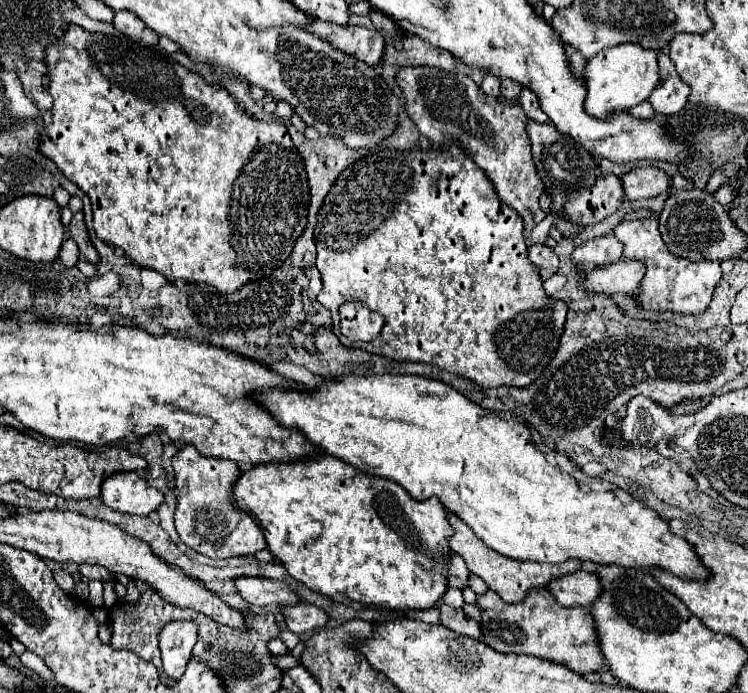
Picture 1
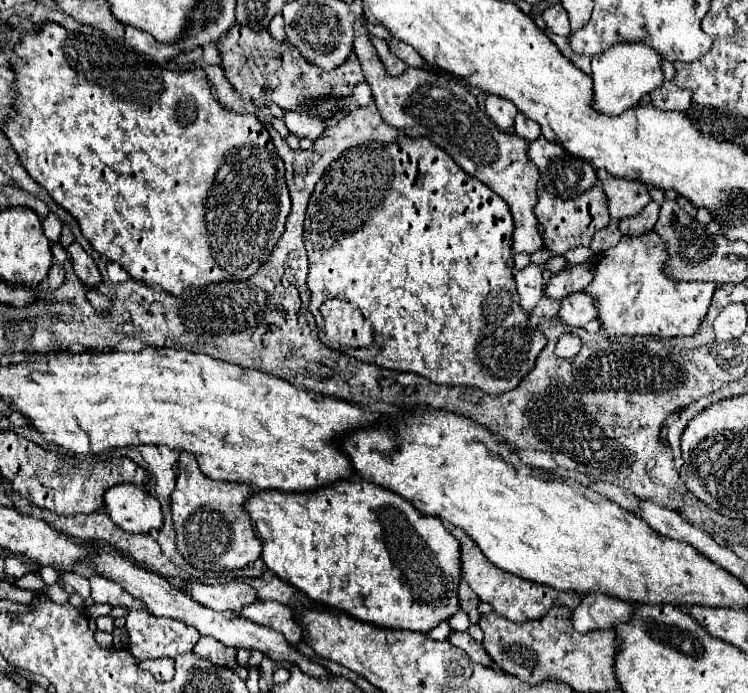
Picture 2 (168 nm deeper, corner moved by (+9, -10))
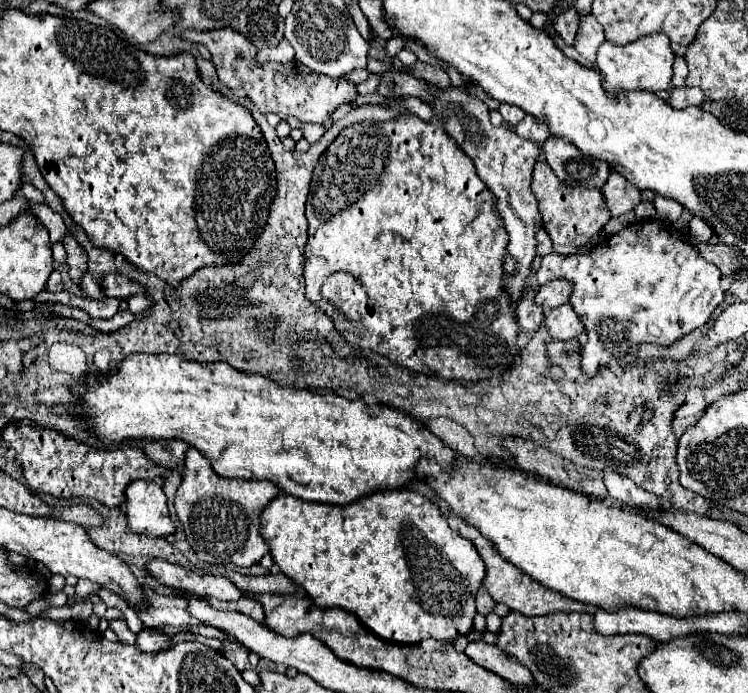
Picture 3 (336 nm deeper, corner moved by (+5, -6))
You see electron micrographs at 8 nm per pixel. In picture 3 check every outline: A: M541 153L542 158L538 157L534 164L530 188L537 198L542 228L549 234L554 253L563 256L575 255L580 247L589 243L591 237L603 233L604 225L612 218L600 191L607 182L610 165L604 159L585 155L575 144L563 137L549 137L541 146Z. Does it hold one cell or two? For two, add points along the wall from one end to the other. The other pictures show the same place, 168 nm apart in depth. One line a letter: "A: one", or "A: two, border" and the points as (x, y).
A: two, border (541, 158), (546, 161), (554, 174), (567, 184), (597, 188), (599, 190)

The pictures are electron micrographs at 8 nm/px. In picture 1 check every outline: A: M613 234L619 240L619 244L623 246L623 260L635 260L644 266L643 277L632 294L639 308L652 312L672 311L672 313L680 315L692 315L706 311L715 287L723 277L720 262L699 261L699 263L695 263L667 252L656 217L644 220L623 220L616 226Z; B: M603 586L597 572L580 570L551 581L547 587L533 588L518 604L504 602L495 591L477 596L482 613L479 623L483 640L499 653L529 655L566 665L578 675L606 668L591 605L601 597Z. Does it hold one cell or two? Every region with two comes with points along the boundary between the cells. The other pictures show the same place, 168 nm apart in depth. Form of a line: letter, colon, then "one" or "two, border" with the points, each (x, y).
A: one
B: two, border (548, 587), (553, 597), (564, 606), (585, 606), (590, 608)

